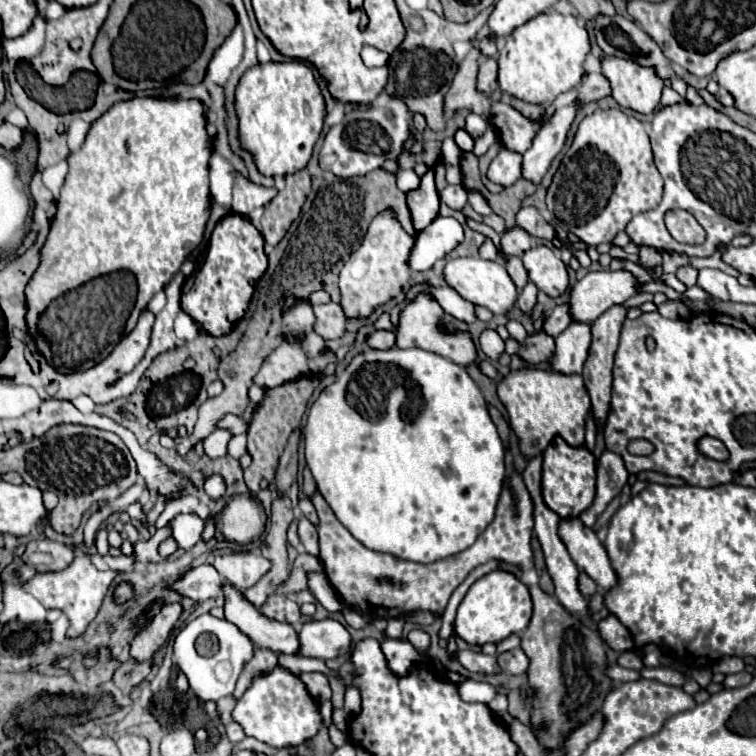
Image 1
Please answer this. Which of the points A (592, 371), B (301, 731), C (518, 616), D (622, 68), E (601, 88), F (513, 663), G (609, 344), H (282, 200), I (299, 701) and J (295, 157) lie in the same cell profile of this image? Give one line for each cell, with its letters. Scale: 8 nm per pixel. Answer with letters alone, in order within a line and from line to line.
A G
B I
C
D
E
F
H
J

